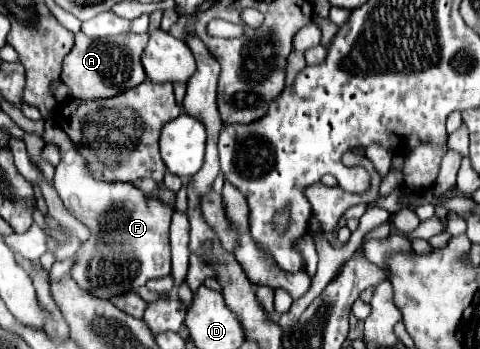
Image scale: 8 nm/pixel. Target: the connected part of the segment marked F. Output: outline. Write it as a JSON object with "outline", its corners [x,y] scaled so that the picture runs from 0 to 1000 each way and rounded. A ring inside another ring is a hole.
{"outline":[[[94,347],[90,398],[119,415],[127,438],[127,467],[115,479],[115,542],[135,599],[173,645],[181,645],[190,668],[185,685],[169,696],[156,725],[148,794],[198,851],[227,857],[231,845],[281,834],[310,799],[352,788],[352,645],[360,622],[360,593],[352,582],[327,576],[323,564],[298,553],[273,524],[198,519],[177,473],[177,456],[160,438],[140,381],[106,347]],[[265,748],[277,754],[273,765],[281,765],[281,811],[256,811],[256,759],[265,759]]]}

